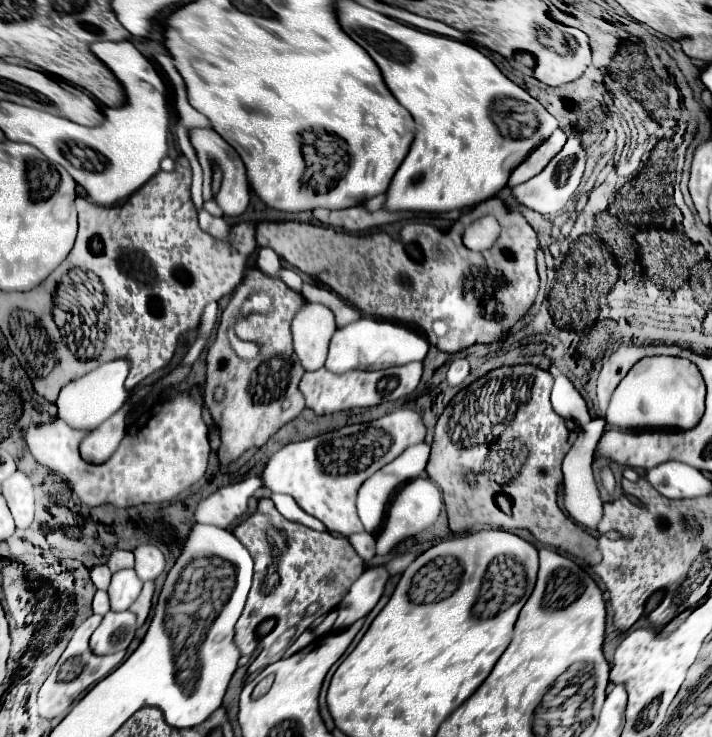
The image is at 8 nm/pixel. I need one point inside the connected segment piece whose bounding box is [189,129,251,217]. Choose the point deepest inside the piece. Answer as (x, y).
(234, 197)

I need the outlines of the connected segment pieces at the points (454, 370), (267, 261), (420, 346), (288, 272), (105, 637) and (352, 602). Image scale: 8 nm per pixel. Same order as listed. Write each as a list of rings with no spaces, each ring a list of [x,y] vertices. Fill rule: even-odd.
[[[457,357],[451,367],[449,367],[449,373],[447,373],[447,381],[449,385],[459,385],[465,377],[469,375],[469,363],[465,357]]]
[[[261,247],[257,253],[257,269],[265,271],[265,275],[275,275],[281,269],[281,261],[279,255],[275,251],[271,251],[269,247]]]
[[[361,317],[359,321],[335,331],[331,345],[329,345],[329,357],[325,361],[325,367],[333,373],[345,373],[351,369],[363,369],[363,371],[387,369],[393,365],[407,365],[413,361],[423,361],[427,351],[429,351],[429,341],[423,335],[403,325],[391,323],[391,321],[381,321],[381,319],[377,321],[373,317]]]
[[[281,269],[281,271],[279,271],[279,279],[281,279],[289,289],[293,289],[295,293],[299,293],[299,295],[301,295],[303,279],[299,277],[299,273],[295,273],[293,269]]]
[[[109,611],[91,635],[91,651],[95,655],[109,655],[127,649],[127,645],[135,637],[135,629],[135,615],[131,611]]]
[[[383,565],[365,569],[363,575],[351,585],[343,603],[339,605],[339,609],[337,609],[339,617],[333,625],[333,629],[341,631],[341,629],[347,629],[349,625],[353,625],[357,619],[363,619],[375,607],[379,597],[383,595],[387,579],[389,579],[389,571]]]

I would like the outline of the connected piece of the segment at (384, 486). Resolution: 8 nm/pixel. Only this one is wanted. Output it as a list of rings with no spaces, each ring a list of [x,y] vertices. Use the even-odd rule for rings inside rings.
[[[419,443],[419,445],[413,445],[413,447],[407,447],[393,463],[387,463],[381,471],[377,471],[377,475],[373,475],[373,479],[367,479],[363,485],[361,485],[361,491],[357,495],[357,513],[359,513],[359,519],[365,527],[367,533],[375,533],[376,530],[380,531],[384,525],[381,525],[386,519],[386,510],[388,504],[390,505],[393,494],[400,487],[400,485],[406,484],[409,479],[417,479],[423,475],[425,471],[425,465],[427,465],[427,459],[429,459],[429,445],[425,443]]]

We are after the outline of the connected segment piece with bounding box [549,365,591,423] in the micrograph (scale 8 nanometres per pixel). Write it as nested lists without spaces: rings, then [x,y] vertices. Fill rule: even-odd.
[[[551,365],[549,373],[555,379],[553,391],[551,391],[551,405],[555,413],[561,415],[563,419],[573,419],[577,423],[589,423],[591,417],[587,411],[587,403],[583,401],[579,391],[573,387],[573,383],[555,365]]]

